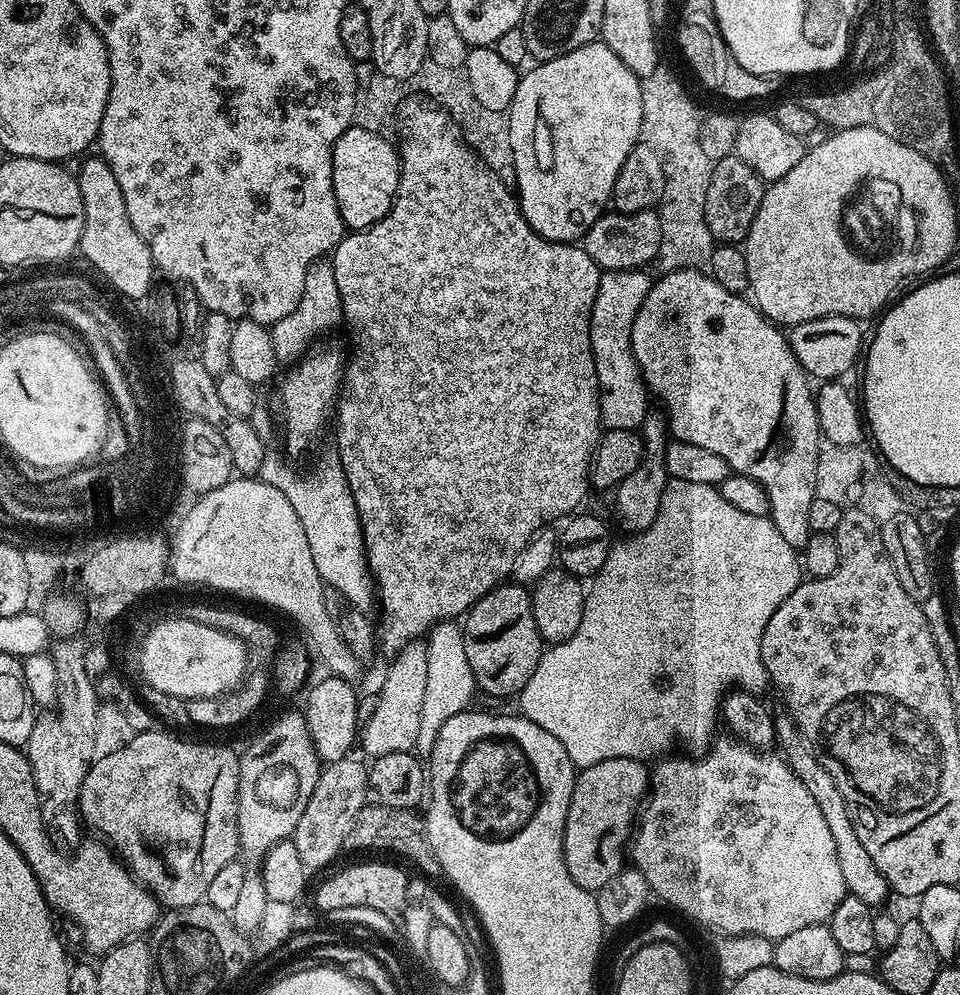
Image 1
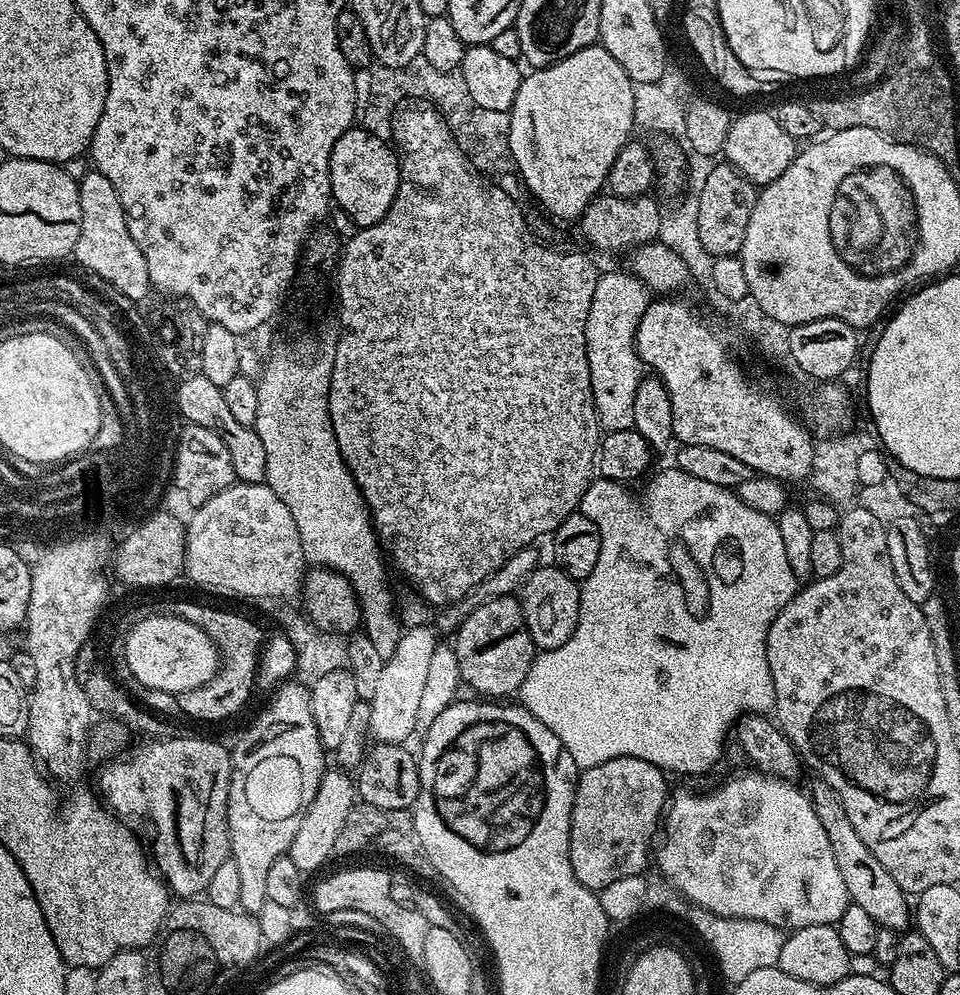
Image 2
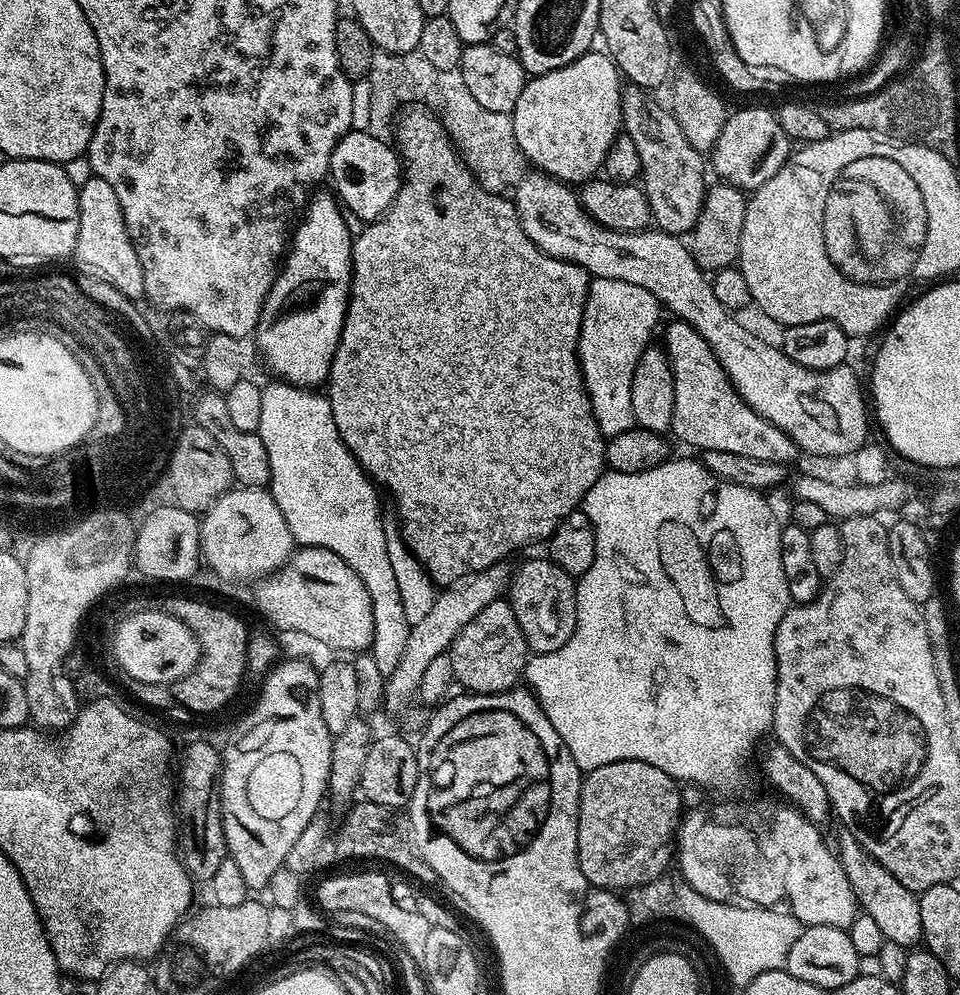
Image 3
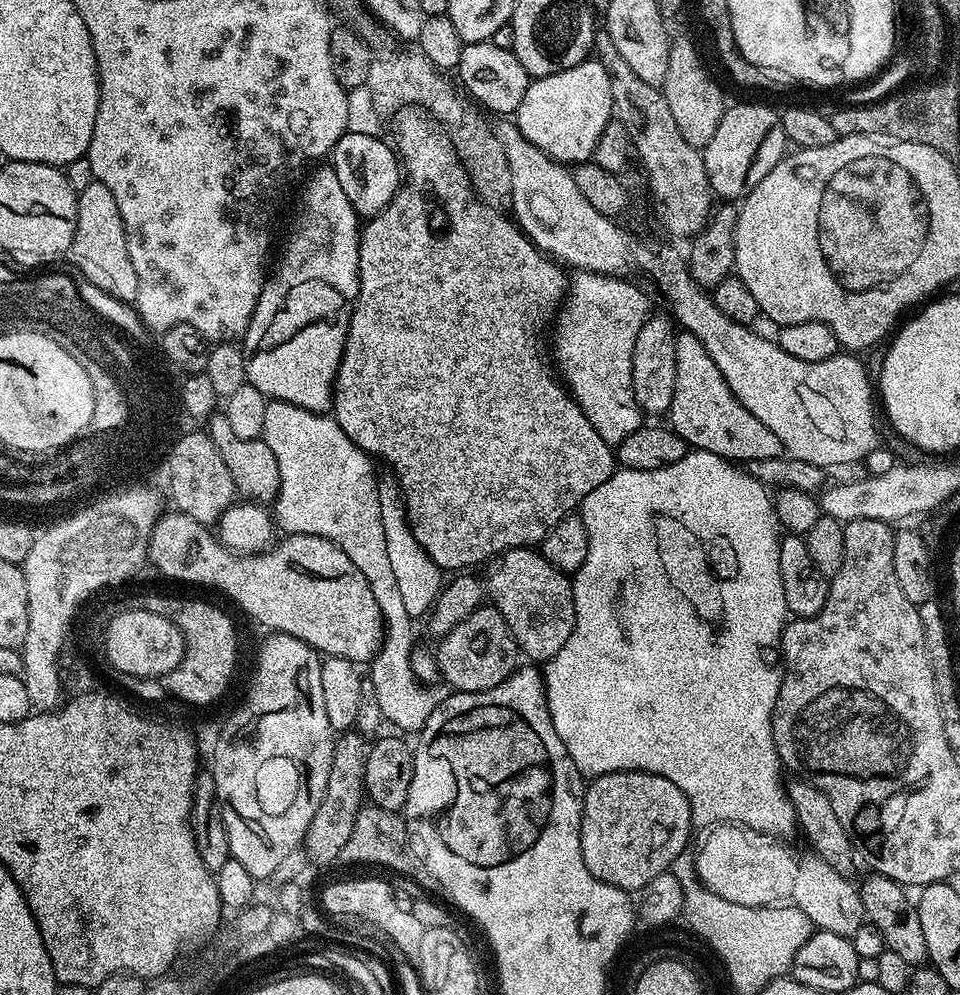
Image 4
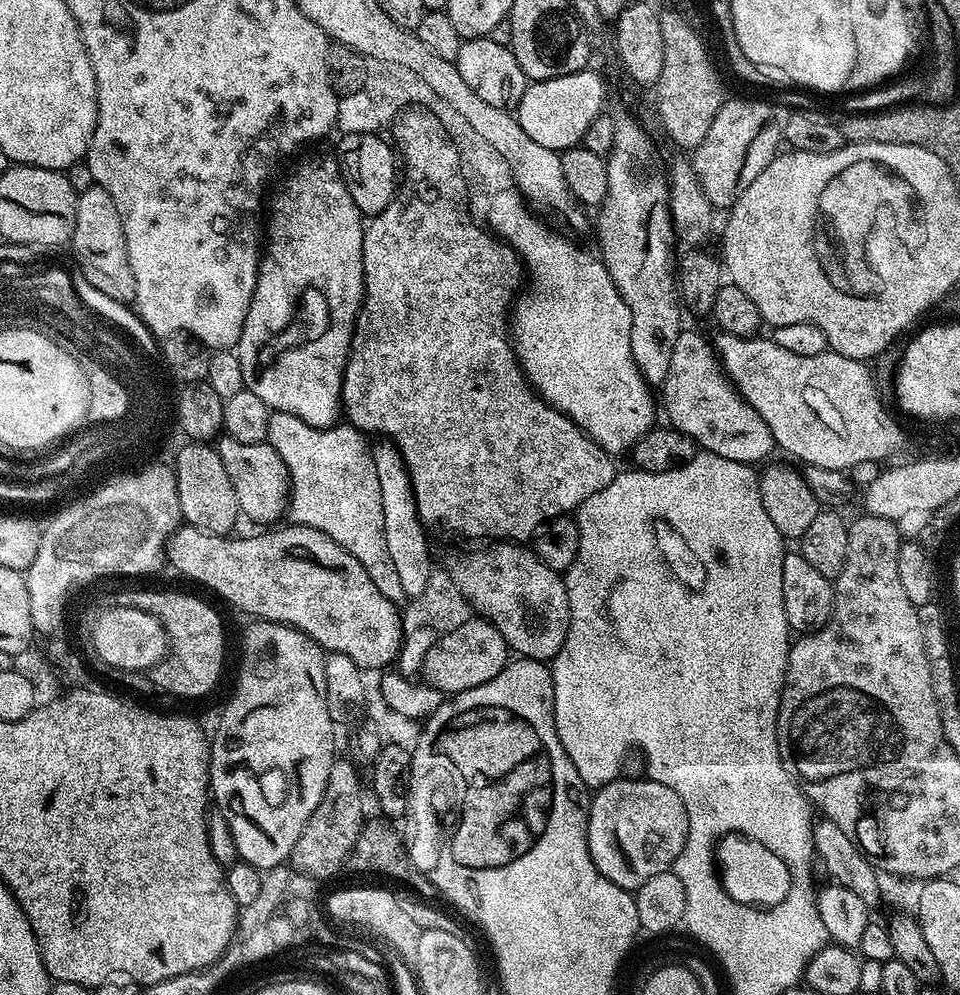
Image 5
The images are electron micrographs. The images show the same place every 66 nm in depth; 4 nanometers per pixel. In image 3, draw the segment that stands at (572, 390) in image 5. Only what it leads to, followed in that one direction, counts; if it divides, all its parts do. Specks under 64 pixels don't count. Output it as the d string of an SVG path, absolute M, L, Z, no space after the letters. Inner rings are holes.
M610 278L593 279L588 286L588 297L584 307L584 317L580 327L580 373L584 376L584 388L592 403L592 413L605 437L617 436L630 430L636 424L634 406L630 406L630 382L634 382L634 366L638 358L649 347L652 331L660 320L662 306L642 286L634 286L631 282L618 282Z

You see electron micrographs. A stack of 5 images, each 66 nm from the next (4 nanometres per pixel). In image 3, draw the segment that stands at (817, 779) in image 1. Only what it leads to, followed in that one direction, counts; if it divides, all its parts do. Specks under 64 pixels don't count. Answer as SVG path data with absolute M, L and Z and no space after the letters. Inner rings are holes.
M840 830L834 840L834 851L840 858L842 870L846 870L846 878L850 878L850 886L856 895L859 911L865 916L874 918L874 923L882 929L885 941L911 949L921 943L924 931L922 930L922 914L920 913L920 898L912 892L882 862L875 860L872 855L847 830Z

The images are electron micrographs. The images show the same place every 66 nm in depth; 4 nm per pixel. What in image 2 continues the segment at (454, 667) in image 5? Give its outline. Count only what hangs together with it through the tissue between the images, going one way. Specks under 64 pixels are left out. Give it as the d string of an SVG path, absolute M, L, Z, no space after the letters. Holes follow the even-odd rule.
M515 595L499 596L493 600L477 603L472 611L461 619L460 627L455 629L454 647L458 658L458 670L461 681L473 688L473 693L484 698L512 698L519 693L526 674L530 674L530 666L538 654L530 630L526 626L524 611Z

